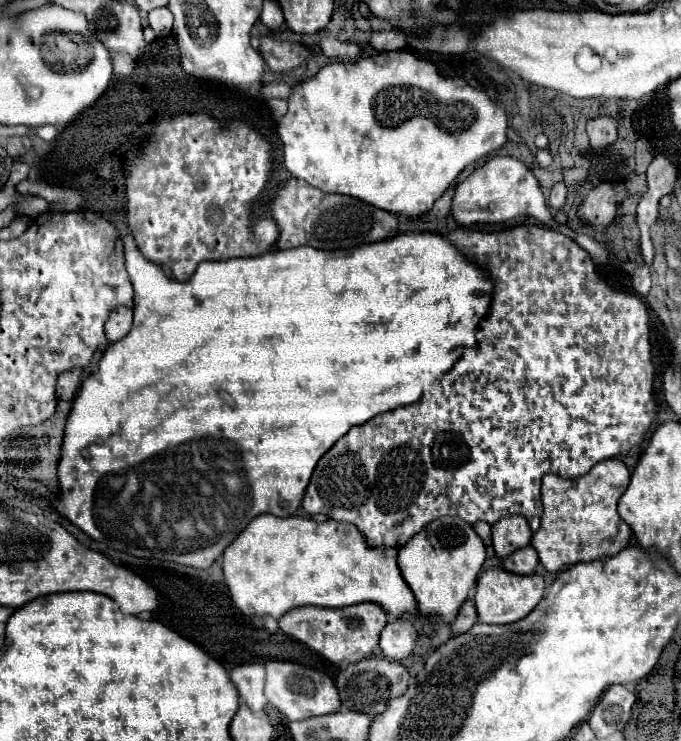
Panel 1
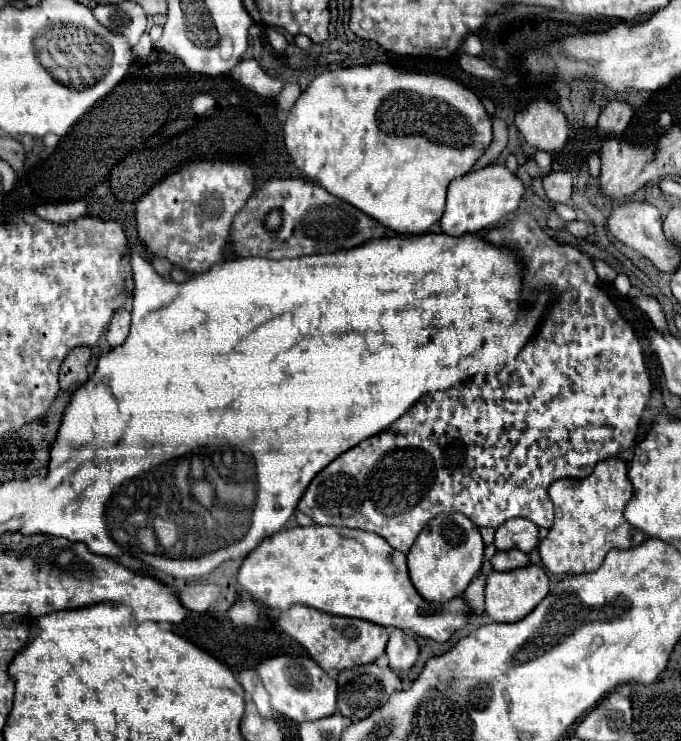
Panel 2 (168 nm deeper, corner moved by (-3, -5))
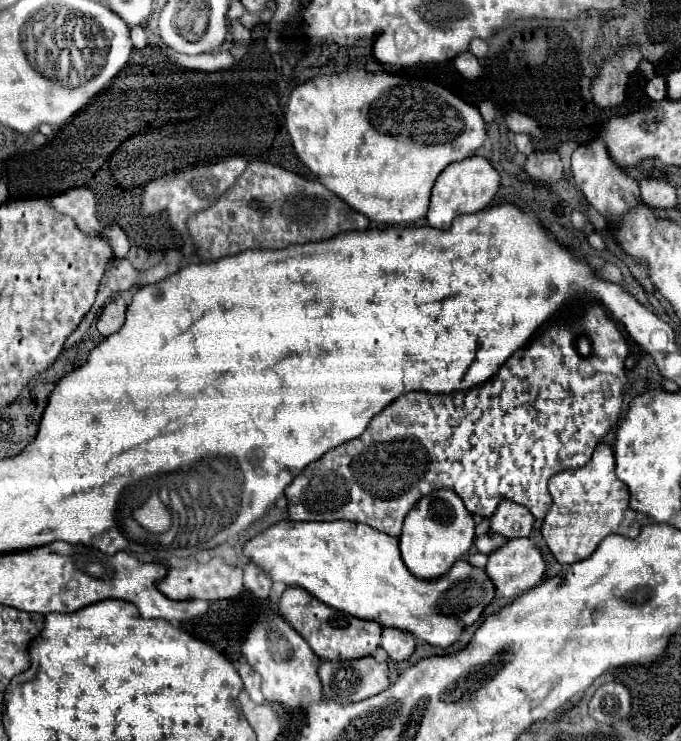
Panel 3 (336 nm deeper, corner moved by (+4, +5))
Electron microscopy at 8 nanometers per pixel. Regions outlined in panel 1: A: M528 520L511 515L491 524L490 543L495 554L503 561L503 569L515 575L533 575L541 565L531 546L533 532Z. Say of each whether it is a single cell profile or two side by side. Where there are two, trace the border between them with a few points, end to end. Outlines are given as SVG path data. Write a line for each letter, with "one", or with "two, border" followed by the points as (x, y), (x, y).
A: two, border (530, 545), (528, 544), (515, 550), (502, 560)

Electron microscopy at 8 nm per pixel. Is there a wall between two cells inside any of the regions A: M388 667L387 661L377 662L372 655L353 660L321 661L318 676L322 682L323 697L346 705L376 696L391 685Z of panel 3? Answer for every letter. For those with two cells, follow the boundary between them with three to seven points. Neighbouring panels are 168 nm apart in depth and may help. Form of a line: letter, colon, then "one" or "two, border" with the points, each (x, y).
A: one

